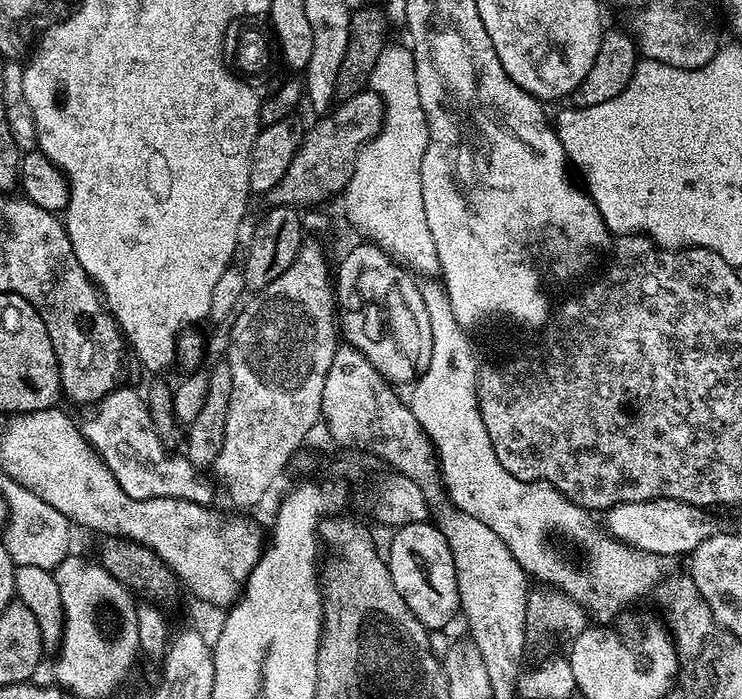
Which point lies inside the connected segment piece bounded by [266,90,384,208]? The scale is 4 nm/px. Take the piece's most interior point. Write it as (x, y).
(323, 165)

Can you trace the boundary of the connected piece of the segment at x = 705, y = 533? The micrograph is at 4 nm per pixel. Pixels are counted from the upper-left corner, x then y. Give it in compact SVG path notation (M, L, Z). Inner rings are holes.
M652 499L646 502L624 503L607 509L605 513L608 522L606 528L611 537L636 549L655 553L656 555L674 555L679 558L692 551L695 553L706 538L716 534L718 525L708 515L710 514L703 509L693 504L678 502L677 499Z

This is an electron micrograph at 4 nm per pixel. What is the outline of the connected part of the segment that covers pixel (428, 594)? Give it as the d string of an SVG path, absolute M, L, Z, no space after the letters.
M432 522L402 525L391 534L393 536L388 544L388 552L386 548L386 559L390 578L394 578L398 594L402 594L406 606L410 606L425 628L447 629L447 624L460 612L460 595L454 554L450 554L446 538Z

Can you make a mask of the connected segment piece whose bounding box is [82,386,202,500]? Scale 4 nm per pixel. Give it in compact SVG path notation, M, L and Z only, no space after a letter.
M117 386L108 395L103 396L95 405L92 417L82 424L84 438L88 447L94 449L100 460L110 470L118 482L118 486L130 494L130 498L145 500L146 498L174 498L175 500L187 500L190 496L200 496L200 488L196 488L197 482L202 479L201 473L188 460L187 455L171 456L164 449L162 437L156 431L148 410L148 401L143 395L136 393L132 388Z

